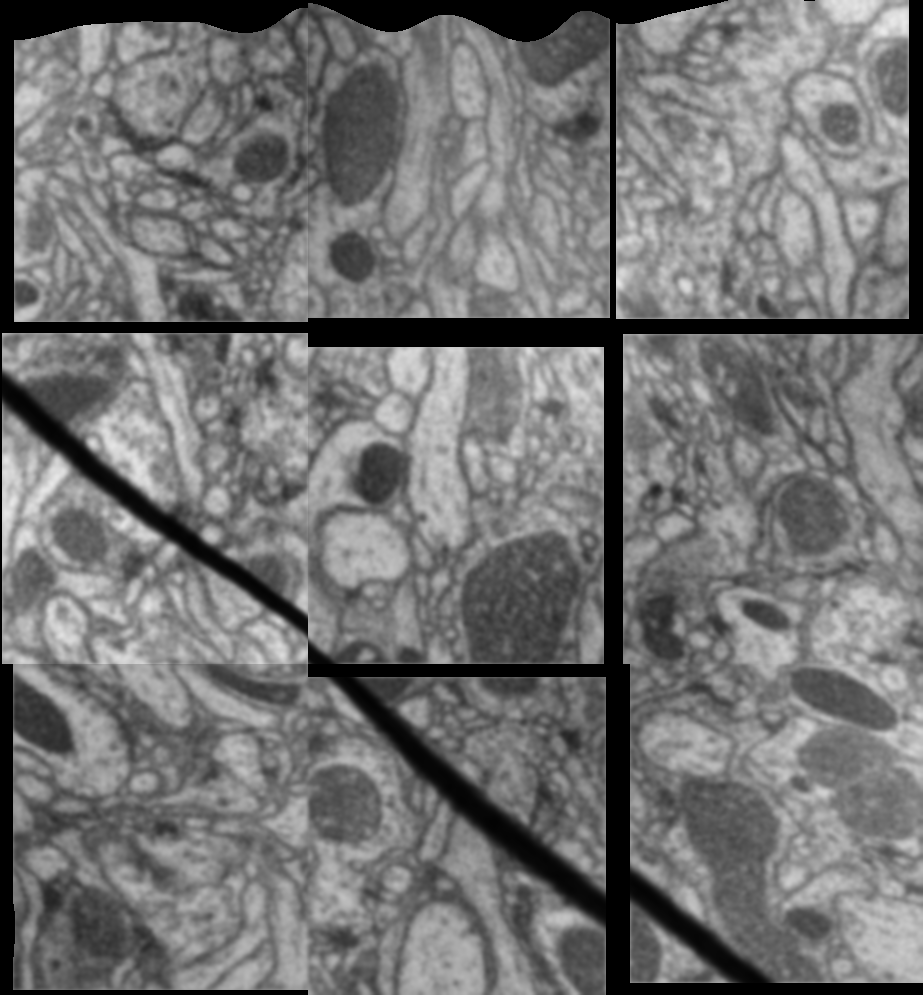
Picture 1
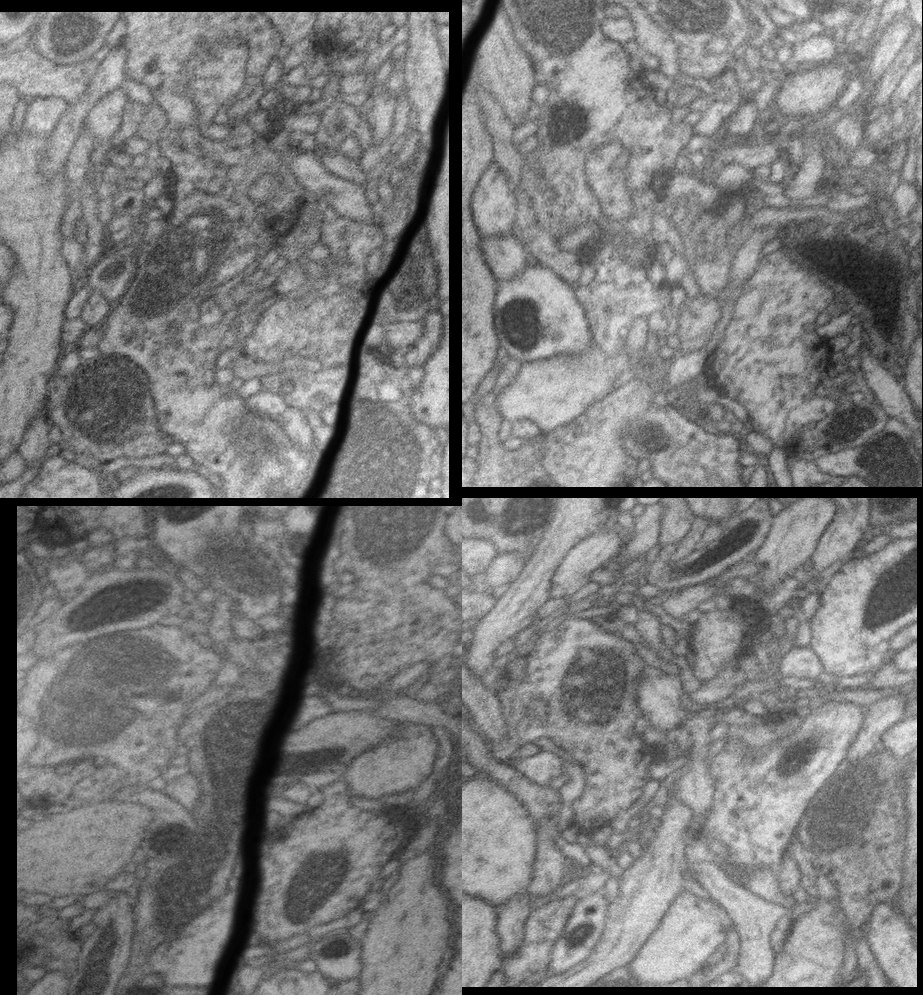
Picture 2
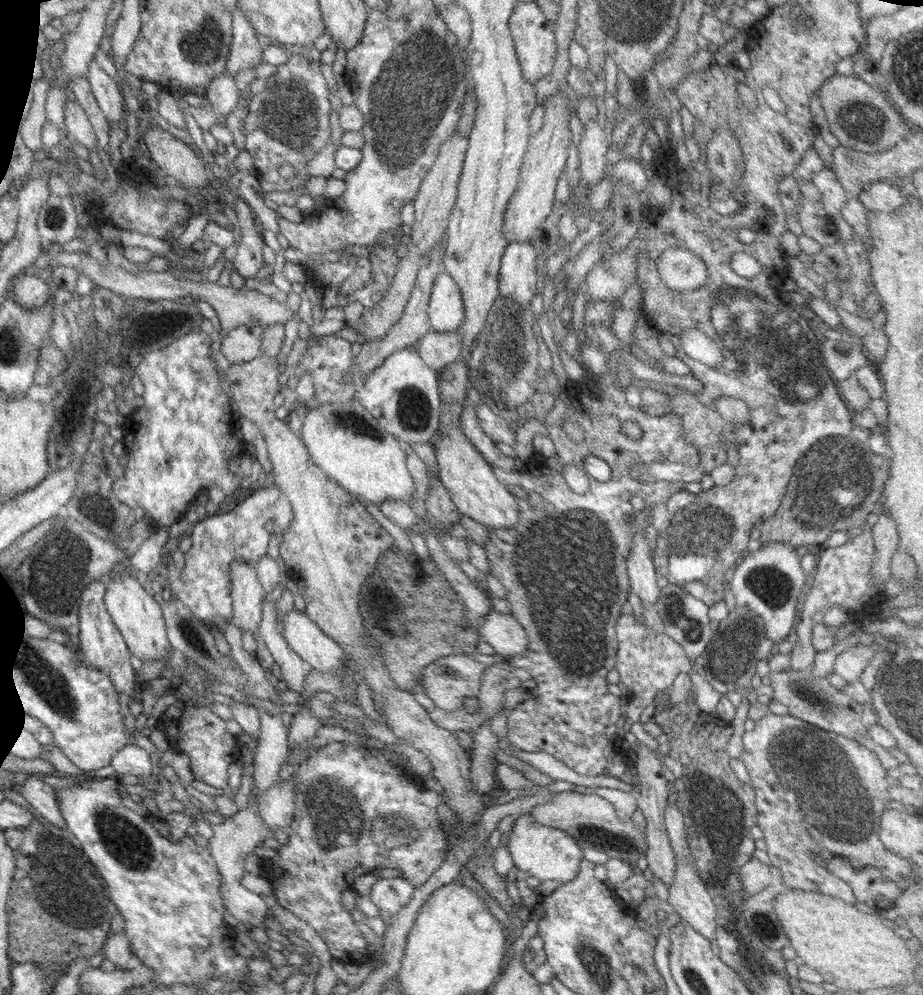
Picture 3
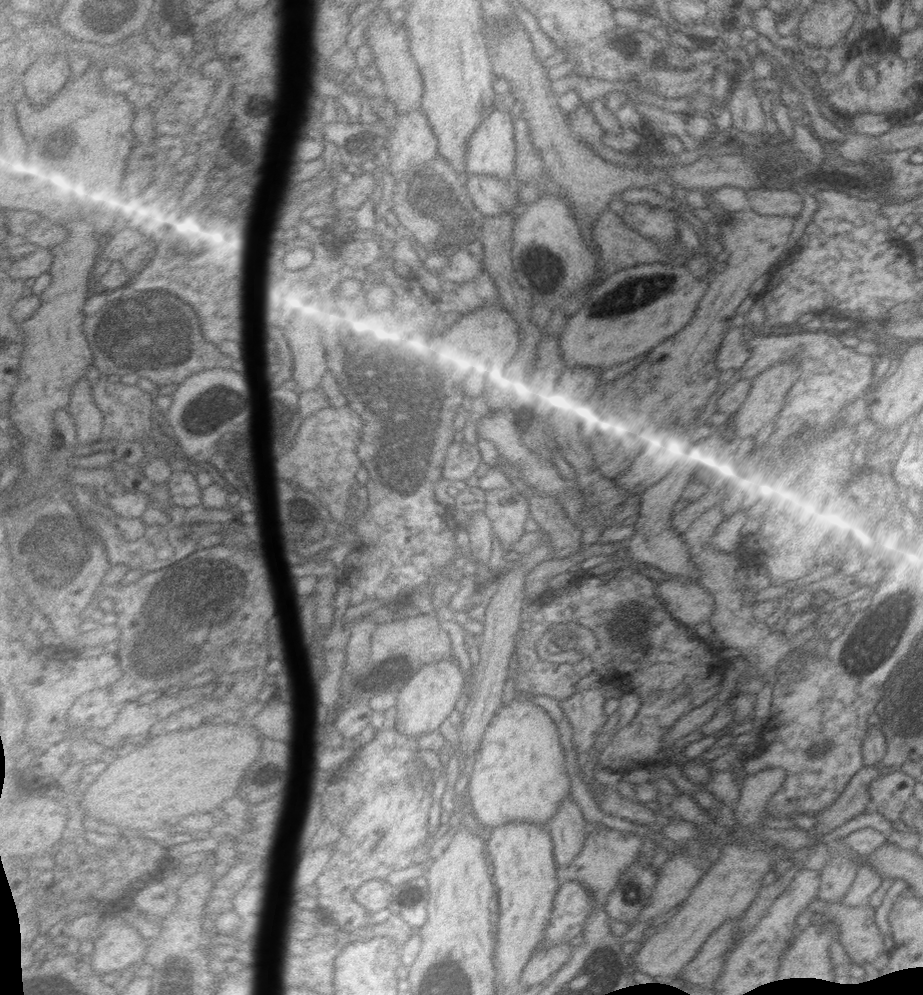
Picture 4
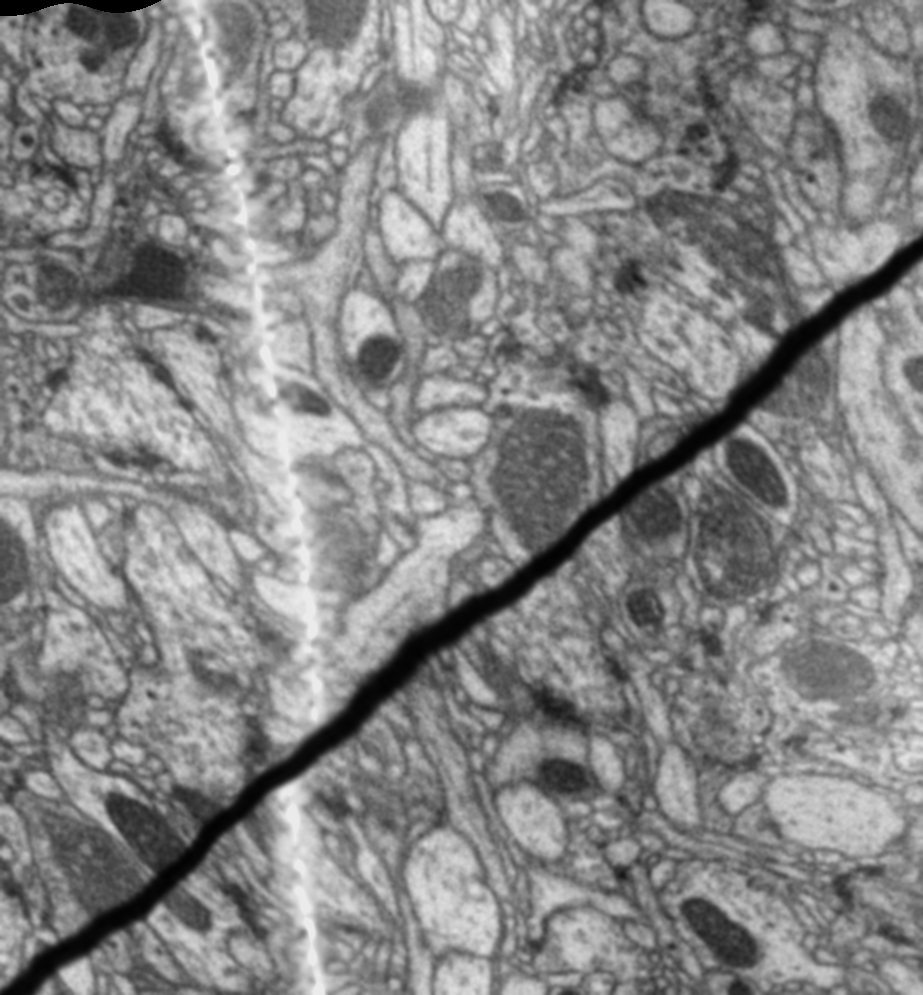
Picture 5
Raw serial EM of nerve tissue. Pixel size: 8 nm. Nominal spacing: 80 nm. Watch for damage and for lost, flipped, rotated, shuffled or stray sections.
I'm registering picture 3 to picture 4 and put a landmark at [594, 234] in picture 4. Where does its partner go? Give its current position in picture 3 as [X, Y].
[375, 367]

